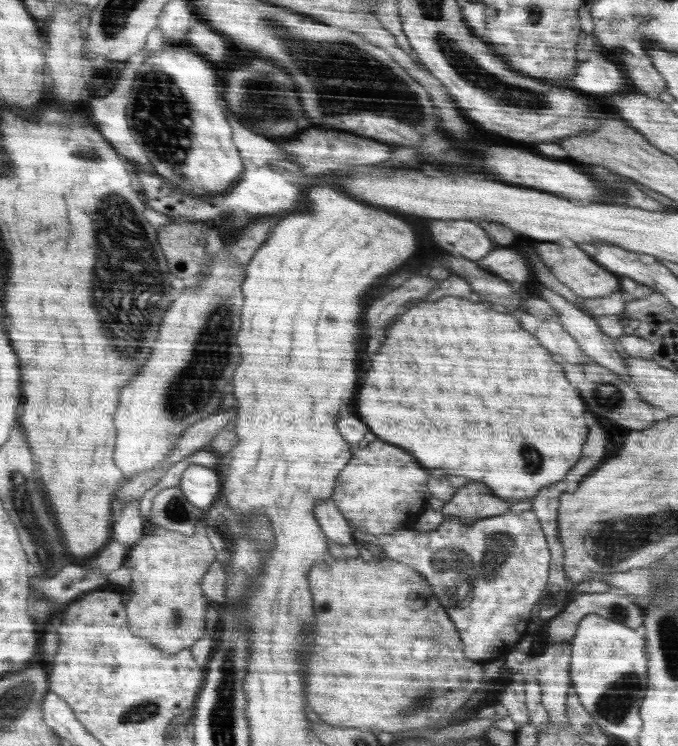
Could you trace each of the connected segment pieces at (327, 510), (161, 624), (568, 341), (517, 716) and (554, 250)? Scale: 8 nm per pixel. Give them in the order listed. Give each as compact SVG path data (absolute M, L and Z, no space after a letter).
M332 496L328 500L316 504L315 514L316 520L320 523L320 528L323 529L324 534L330 538L331 542L340 544L340 546L356 544L354 535L352 535L352 528L338 510Z
M198 520L194 535L190 536L162 525L147 523L144 535L129 552L126 562L132 564L132 580L130 585L117 590L127 601L127 622L132 624L132 632L149 644L154 644L164 654L190 649L206 630L206 606L210 606L210 602L200 584L210 564L216 560L216 548L207 532L206 523Z
M558 318L540 321L536 329L536 338L544 348L571 365L590 360L587 354L580 350L580 346L570 333L565 330Z
M512 673L512 682L508 686L508 690L504 690L504 694L500 693L499 702L507 708L508 716L515 722L518 729L528 724L529 712L525 705L525 680L524 675L520 673Z
M546 241L538 242L534 248L544 266L582 299L603 297L621 288L621 281L617 275L605 269L590 255L583 253L576 244Z

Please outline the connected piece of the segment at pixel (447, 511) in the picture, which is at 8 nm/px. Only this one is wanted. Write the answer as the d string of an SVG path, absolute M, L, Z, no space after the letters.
M468 482L444 503L441 512L444 514L443 520L456 518L470 526L478 520L509 512L510 504L510 500L496 498L496 495L492 494L488 486L484 486L483 483Z

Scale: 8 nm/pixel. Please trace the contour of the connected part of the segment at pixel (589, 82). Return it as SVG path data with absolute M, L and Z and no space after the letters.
M596 54L580 62L568 79L571 79L571 87L576 86L574 90L594 92L597 95L611 96L635 89L622 67L618 67L609 57Z

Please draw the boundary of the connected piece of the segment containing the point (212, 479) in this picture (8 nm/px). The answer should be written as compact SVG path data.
M190 465L182 472L179 487L190 504L209 509L222 490L222 477L214 468Z

